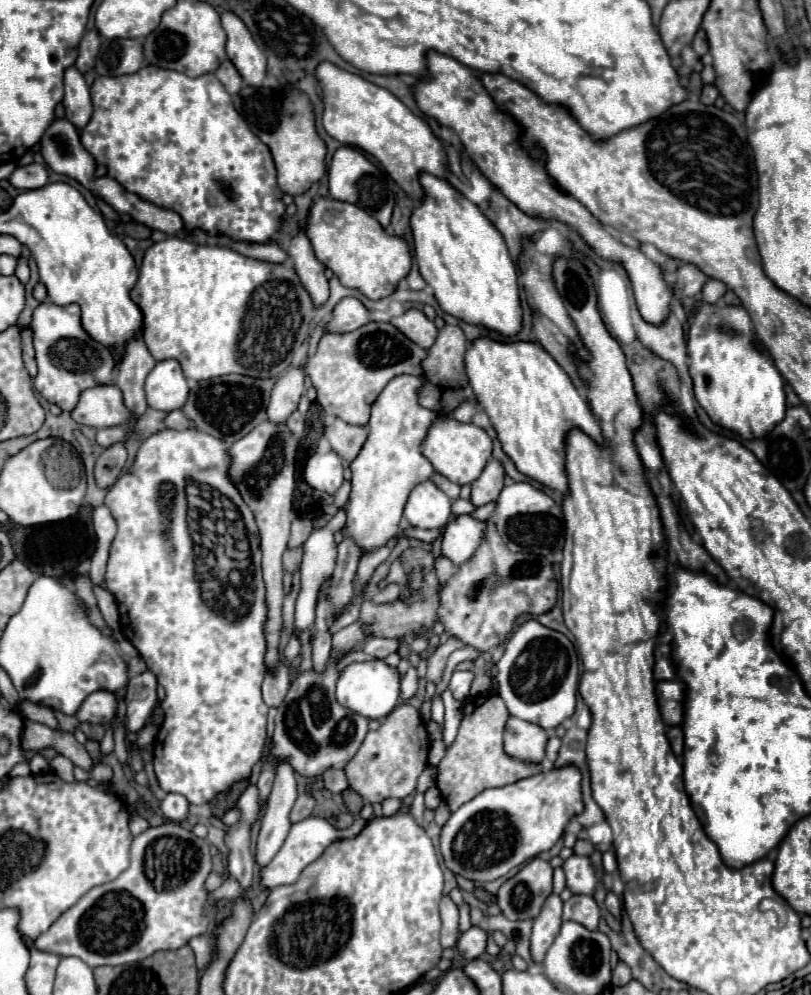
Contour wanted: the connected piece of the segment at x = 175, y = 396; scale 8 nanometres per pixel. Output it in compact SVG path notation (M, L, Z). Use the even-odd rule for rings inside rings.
M161 360L145 380L147 404L155 410L171 412L185 404L189 386L177 360Z

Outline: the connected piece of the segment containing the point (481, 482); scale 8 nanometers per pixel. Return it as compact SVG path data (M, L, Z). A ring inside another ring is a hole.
M489 460L481 476L471 484L471 504L473 506L485 506L489 502L495 502L499 492L503 490L505 470L499 460Z

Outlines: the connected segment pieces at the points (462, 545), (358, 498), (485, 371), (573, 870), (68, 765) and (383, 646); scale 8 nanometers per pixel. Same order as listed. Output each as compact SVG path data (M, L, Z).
M457 516L453 518L441 536L441 554L449 558L455 566L467 562L479 542L483 540L487 524L475 520L473 516Z
M395 376L383 388L371 404L367 442L351 462L351 494L343 506L347 512L345 534L355 538L365 552L385 546L385 542L399 532L399 520L411 490L433 476L433 466L427 464L427 458L421 454L421 444L427 436L427 428L439 414L419 406L417 392L421 382L419 376Z
M477 338L467 348L465 366L469 384L515 468L539 484L567 494L565 436L569 430L579 428L601 446L605 446L605 438L587 400L573 386L565 370L535 342L503 344L489 338Z
M573 854L571 858L565 860L563 870L565 870L565 878L567 878L567 888L573 894L593 894L599 880L597 880L595 868L587 856Z
M57 754L49 764L51 764L51 770L53 770L59 778L63 778L65 782L73 782L73 780L75 780L75 778L73 778L73 762L71 762L69 758Z
M371 637L364 643L364 652L375 656L375 658L385 658L393 652L397 652L399 642L396 639Z

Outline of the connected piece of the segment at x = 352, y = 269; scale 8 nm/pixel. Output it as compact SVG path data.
M319 198L311 206L307 236L317 260L335 272L343 286L363 292L371 300L387 298L411 270L411 250L403 236L389 234L365 210L349 202Z

